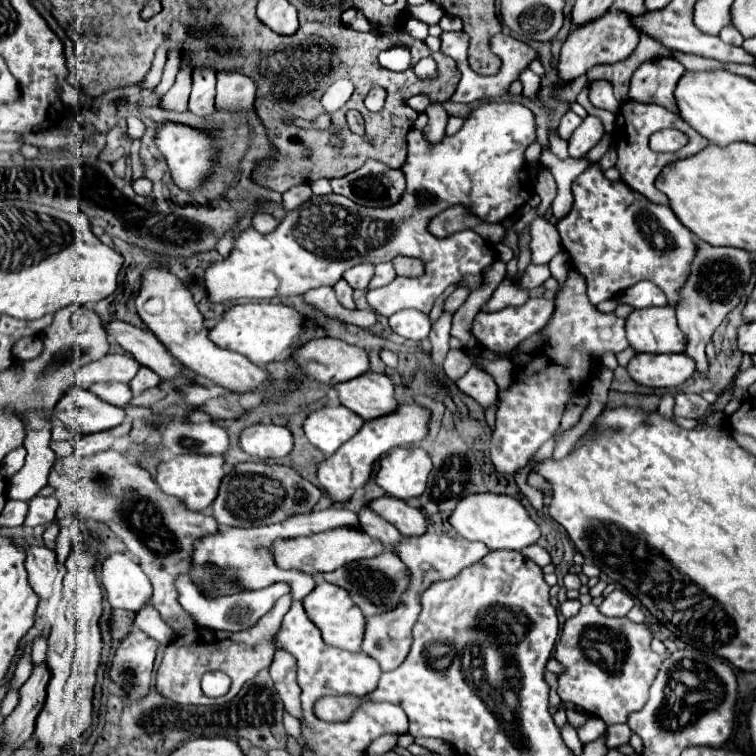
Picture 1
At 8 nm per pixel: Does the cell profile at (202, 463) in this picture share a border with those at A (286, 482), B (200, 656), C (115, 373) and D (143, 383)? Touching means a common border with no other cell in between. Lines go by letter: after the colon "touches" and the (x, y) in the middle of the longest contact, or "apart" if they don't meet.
A: touches (218, 487)
B: touches (175, 497)
C: apart
D: apart

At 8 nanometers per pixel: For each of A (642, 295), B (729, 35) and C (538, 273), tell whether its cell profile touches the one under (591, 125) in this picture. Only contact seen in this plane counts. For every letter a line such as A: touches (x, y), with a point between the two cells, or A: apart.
A: apart
B: apart
C: apart

